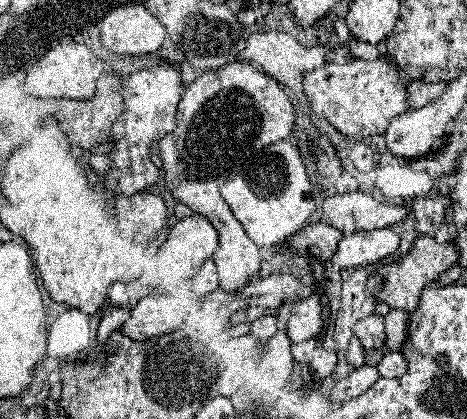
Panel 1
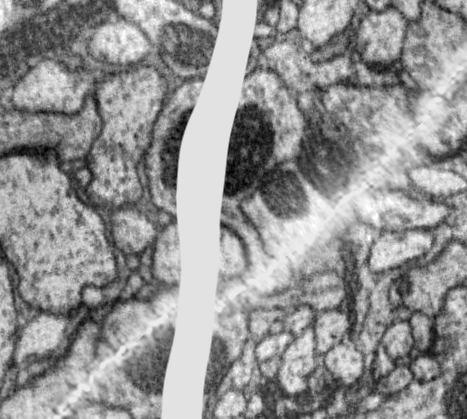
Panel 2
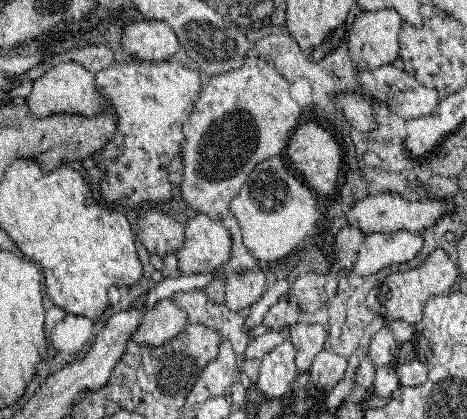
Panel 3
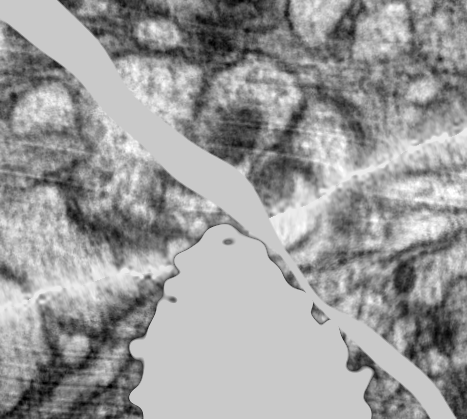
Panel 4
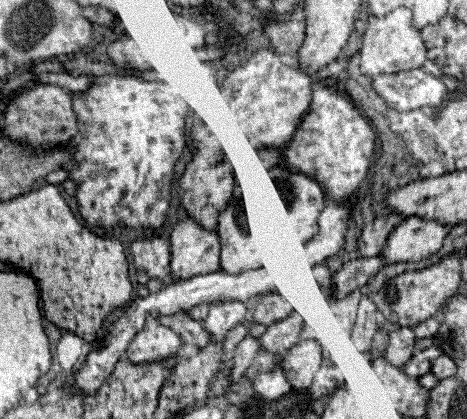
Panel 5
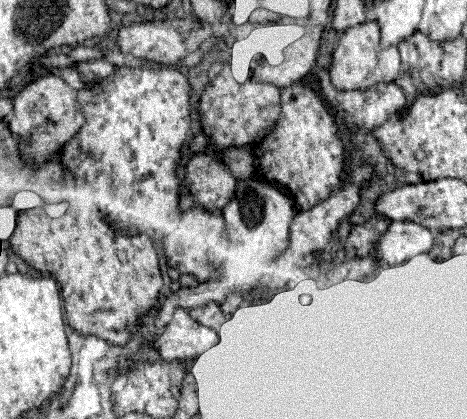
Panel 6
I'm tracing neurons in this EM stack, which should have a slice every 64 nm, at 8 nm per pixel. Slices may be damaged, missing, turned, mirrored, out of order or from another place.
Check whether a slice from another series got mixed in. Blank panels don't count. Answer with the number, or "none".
none

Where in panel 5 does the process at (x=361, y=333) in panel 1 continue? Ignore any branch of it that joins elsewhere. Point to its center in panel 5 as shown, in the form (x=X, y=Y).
(x=401, y=348)

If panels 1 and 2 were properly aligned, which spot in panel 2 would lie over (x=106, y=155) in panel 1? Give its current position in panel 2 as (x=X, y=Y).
(x=93, y=165)

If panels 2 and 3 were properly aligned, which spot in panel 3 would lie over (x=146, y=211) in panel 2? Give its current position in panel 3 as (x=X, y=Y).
(x=170, y=207)

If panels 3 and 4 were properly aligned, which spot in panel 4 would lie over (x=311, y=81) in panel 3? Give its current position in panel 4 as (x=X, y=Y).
(x=316, y=72)

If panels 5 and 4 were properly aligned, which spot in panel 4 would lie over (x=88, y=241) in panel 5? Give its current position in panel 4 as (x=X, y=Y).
(x=83, y=249)

